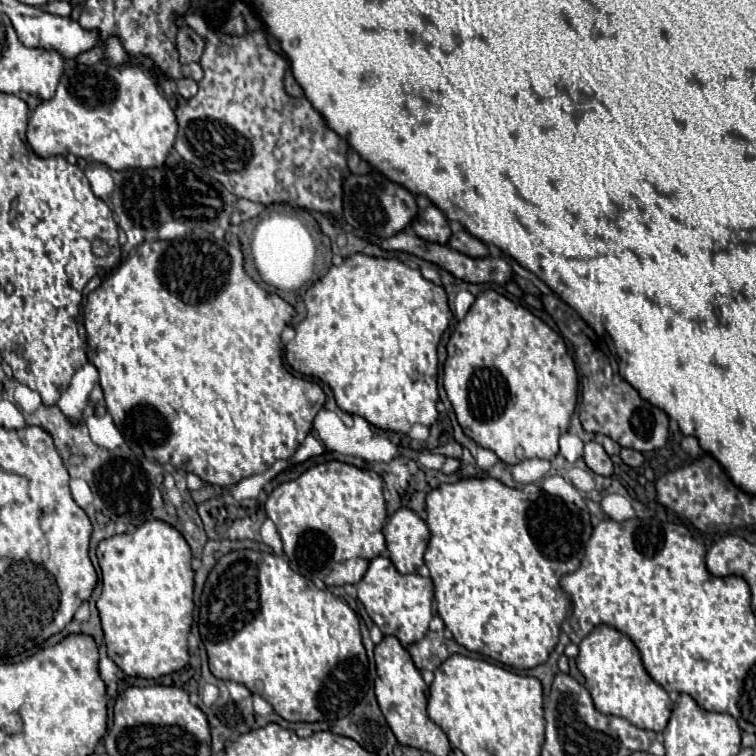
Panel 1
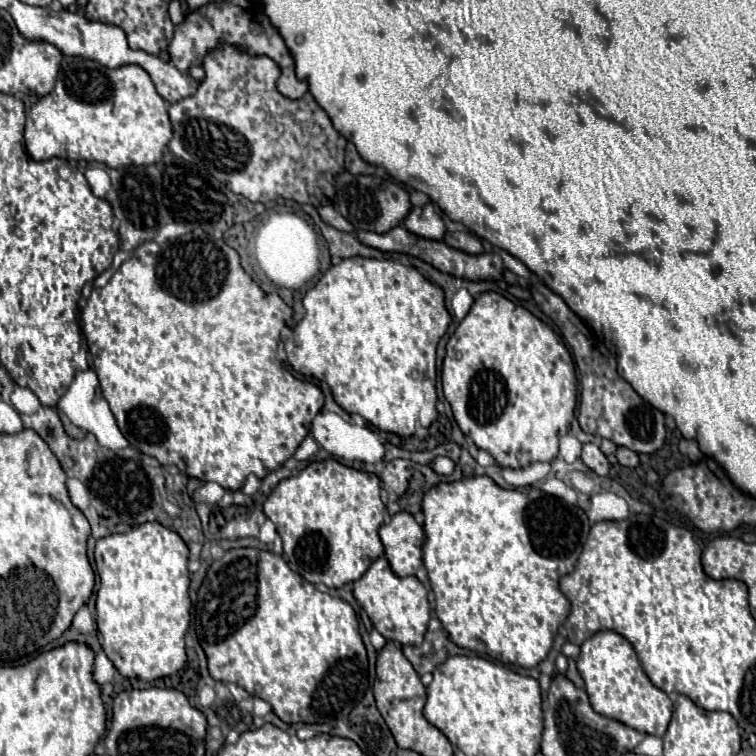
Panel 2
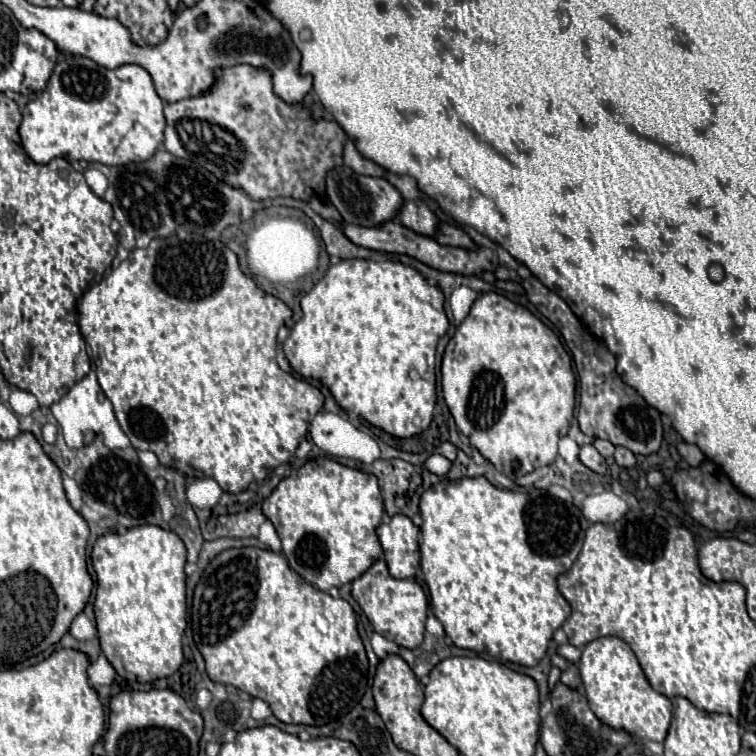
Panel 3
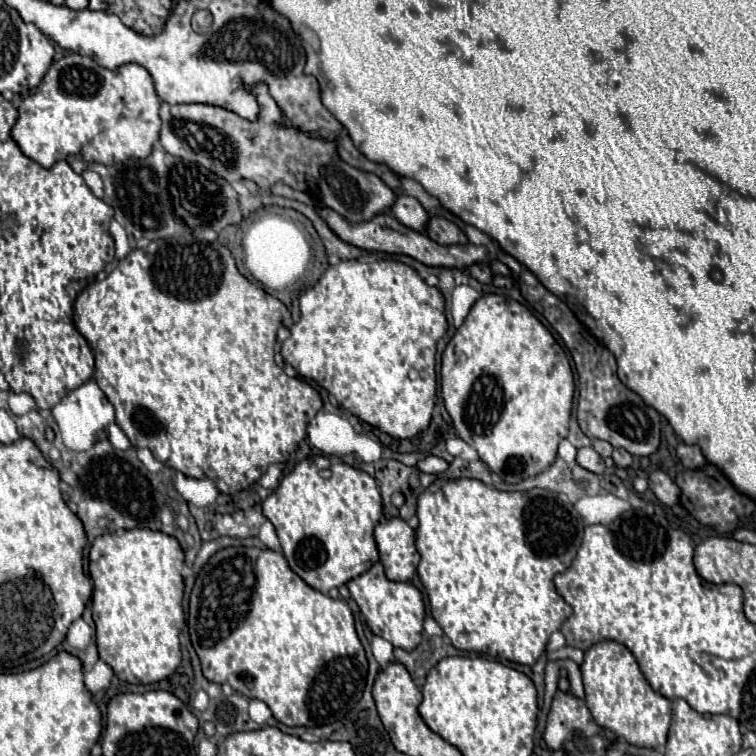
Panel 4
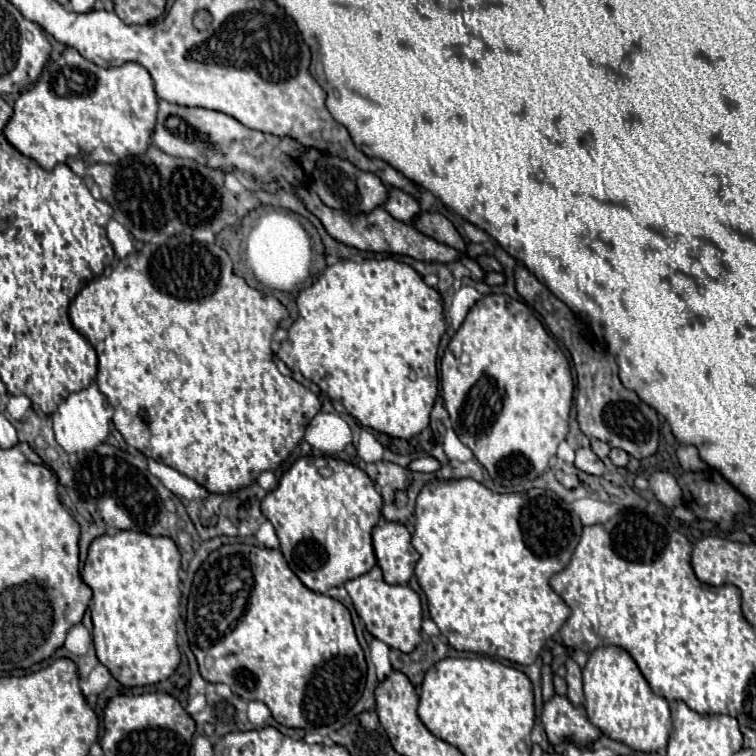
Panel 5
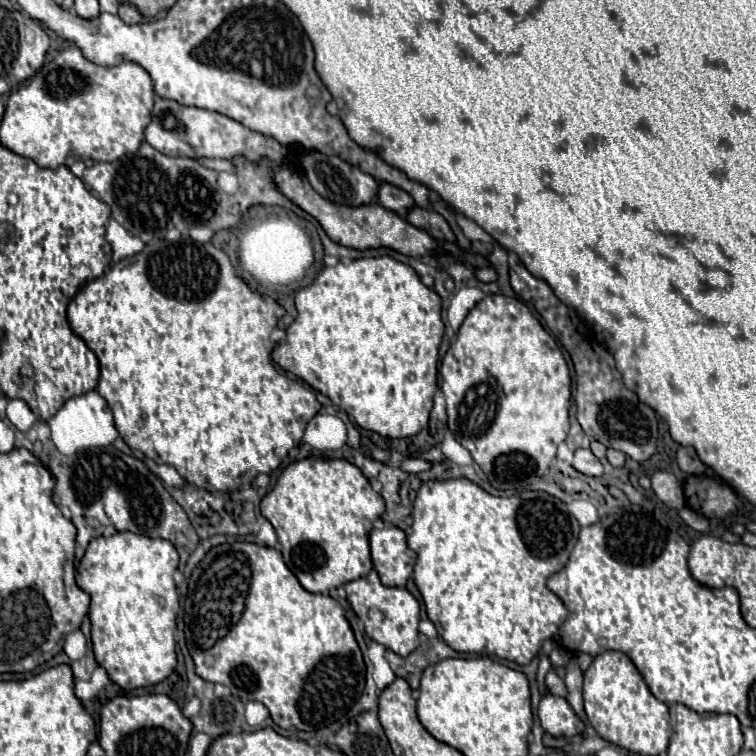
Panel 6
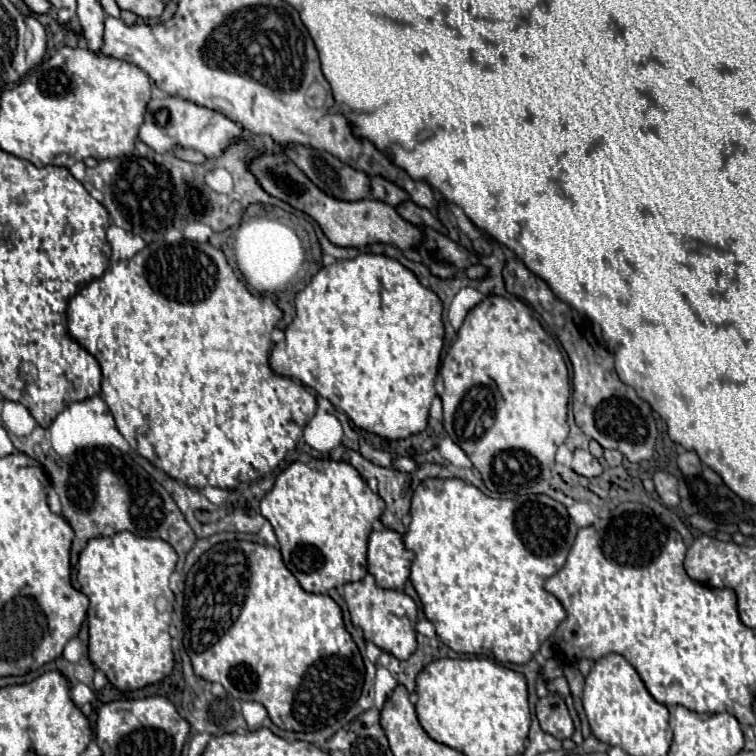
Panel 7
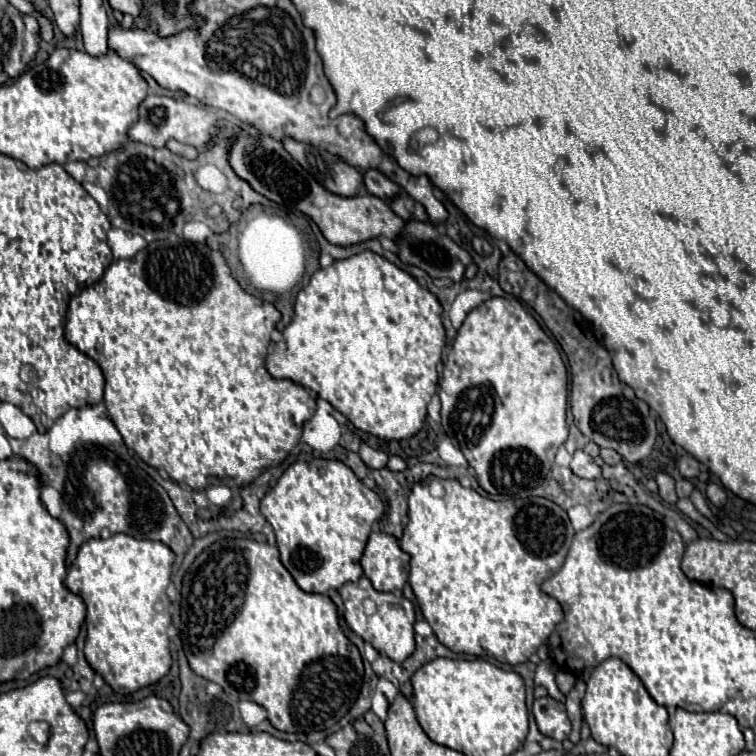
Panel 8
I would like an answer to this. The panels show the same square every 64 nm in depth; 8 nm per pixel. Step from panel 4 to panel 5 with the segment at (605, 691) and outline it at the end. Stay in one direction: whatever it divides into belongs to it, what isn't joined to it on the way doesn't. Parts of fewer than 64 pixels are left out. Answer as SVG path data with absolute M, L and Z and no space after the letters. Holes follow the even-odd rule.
M616 646L596 648L590 652L584 674L584 708L588 720L608 738L630 746L636 752L662 752L666 750L672 730L668 702L652 692L640 674L632 656Z

